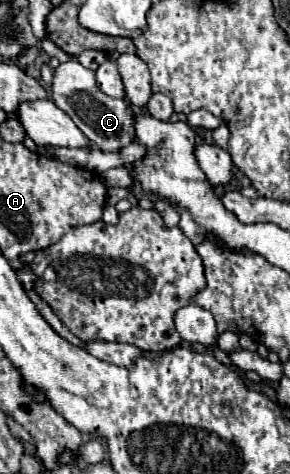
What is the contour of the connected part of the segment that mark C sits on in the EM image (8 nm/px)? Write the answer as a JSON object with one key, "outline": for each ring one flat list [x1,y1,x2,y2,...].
{"outline":[[78,60,60,62,54,70,52,78,52,100,58,108,62,108,76,126,102,150,102,152,118,152,134,140,134,122,130,114,130,104,122,98,106,96,94,78,94,70,84,68]]}

